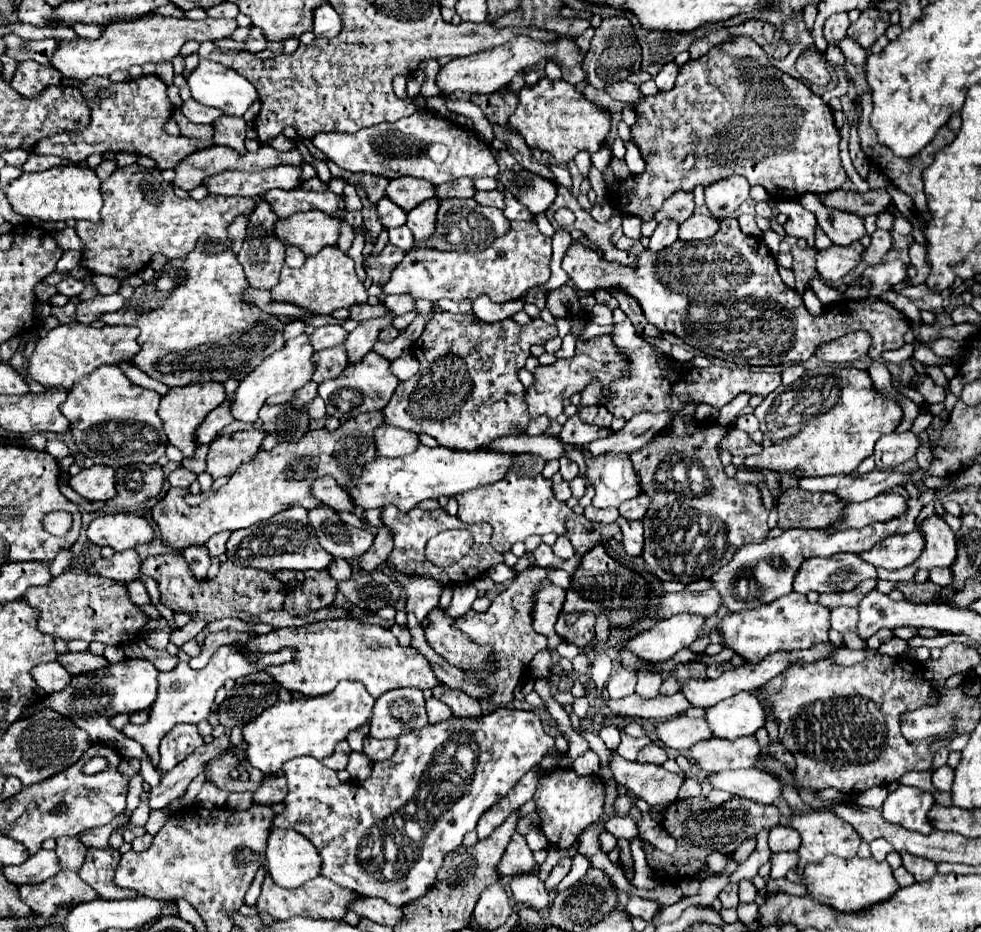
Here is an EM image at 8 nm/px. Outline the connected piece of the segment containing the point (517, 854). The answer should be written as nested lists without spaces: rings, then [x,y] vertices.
[[[513,834],[501,862],[499,862],[499,874],[501,876],[519,876],[529,874],[537,866],[531,848],[527,846],[525,838],[521,834]]]

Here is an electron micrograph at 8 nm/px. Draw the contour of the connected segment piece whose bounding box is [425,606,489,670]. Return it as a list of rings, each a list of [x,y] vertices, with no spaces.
[[[433,608],[427,614],[427,620],[429,624],[425,626],[425,638],[429,646],[449,664],[455,664],[457,668],[479,670],[489,658],[489,648],[477,648],[475,644],[469,644],[469,638],[453,626],[455,620],[447,616],[443,608]]]

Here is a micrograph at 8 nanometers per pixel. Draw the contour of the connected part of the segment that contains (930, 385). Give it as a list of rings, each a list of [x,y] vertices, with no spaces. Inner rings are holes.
[[[915,376],[913,382],[919,384],[919,392],[925,396],[927,404],[937,404],[937,402],[943,402],[945,400],[945,390],[941,386],[937,386],[929,376]]]

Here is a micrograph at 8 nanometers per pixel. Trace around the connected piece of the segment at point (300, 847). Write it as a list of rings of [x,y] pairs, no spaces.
[[[275,828],[267,844],[267,870],[275,884],[299,888],[321,874],[321,856],[299,832]]]

